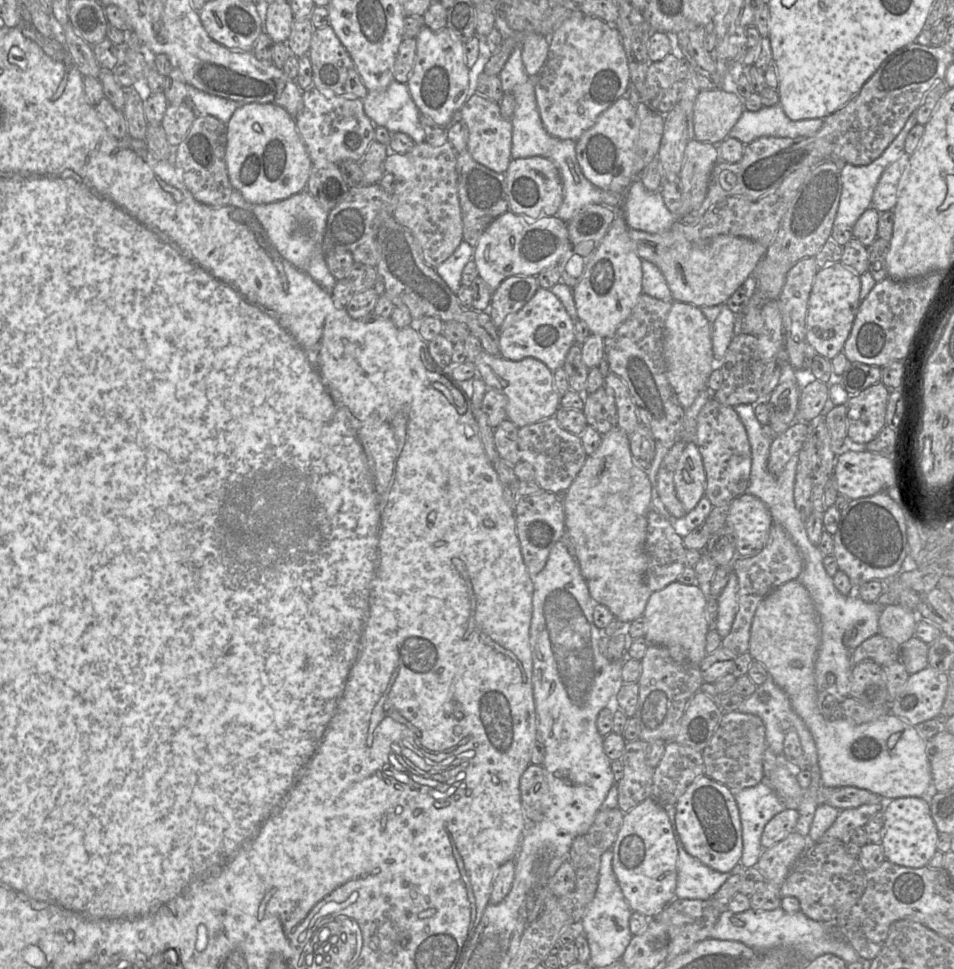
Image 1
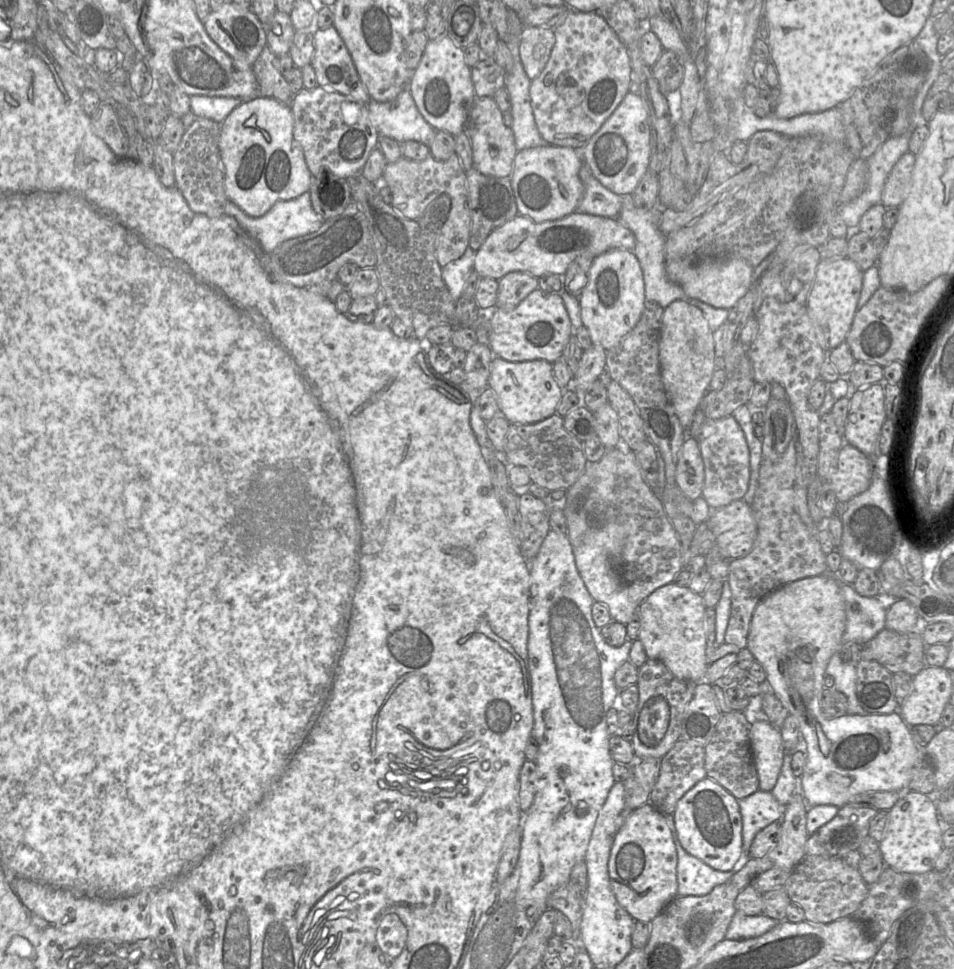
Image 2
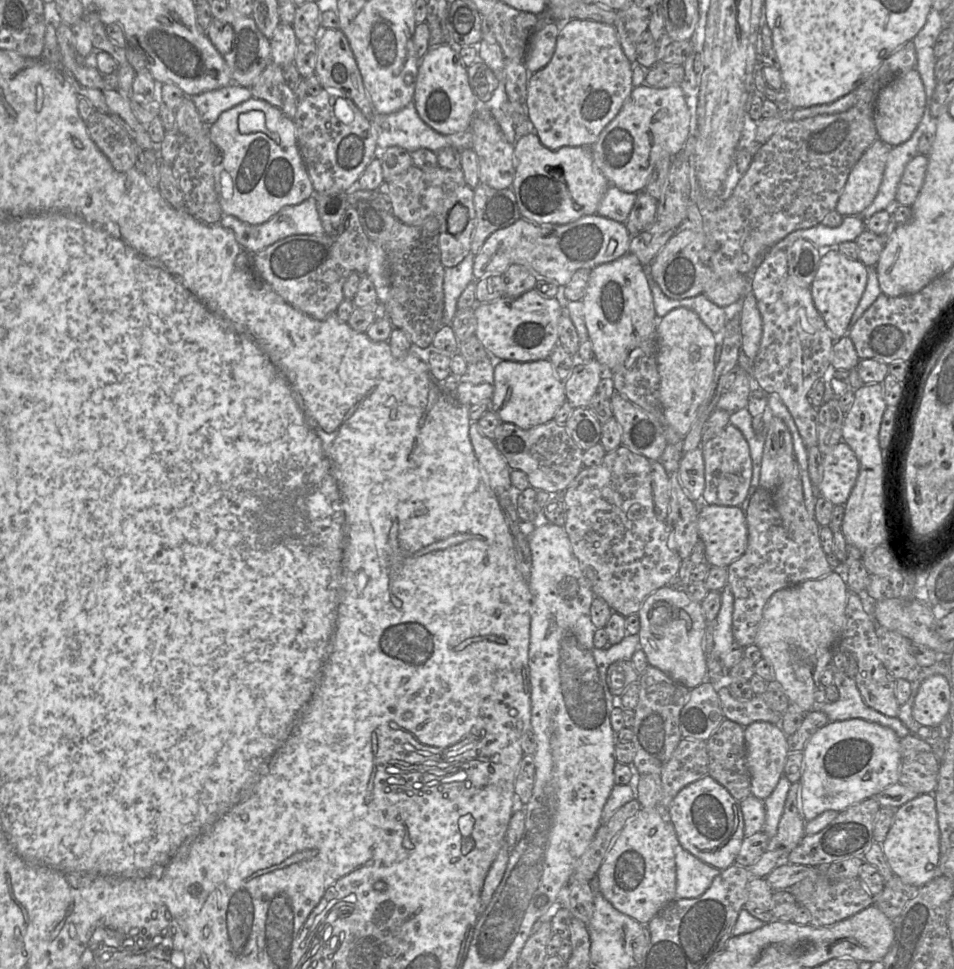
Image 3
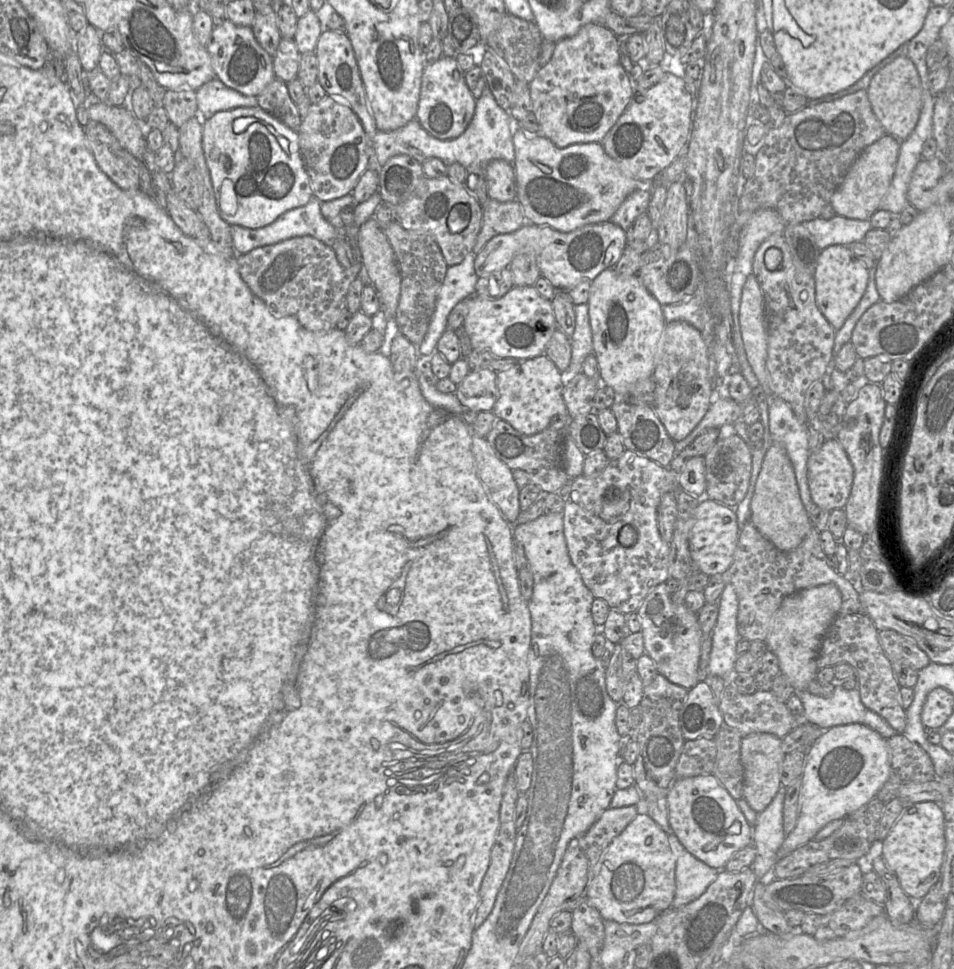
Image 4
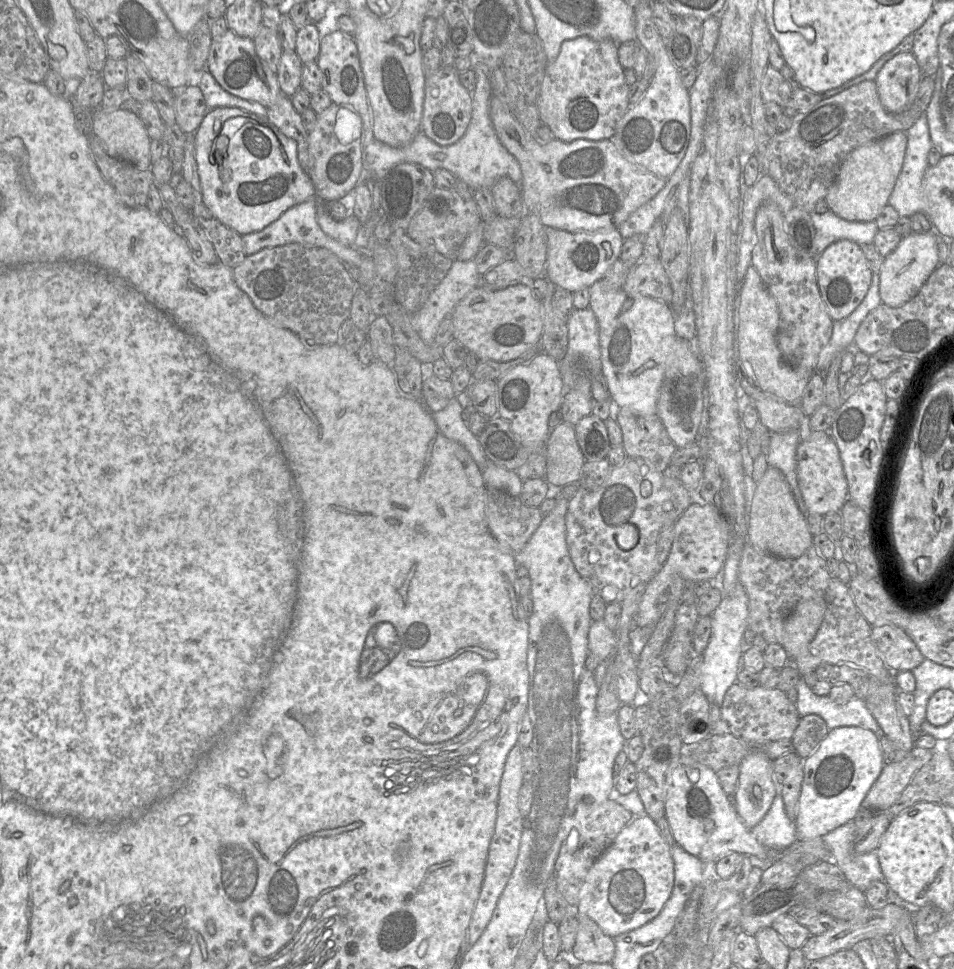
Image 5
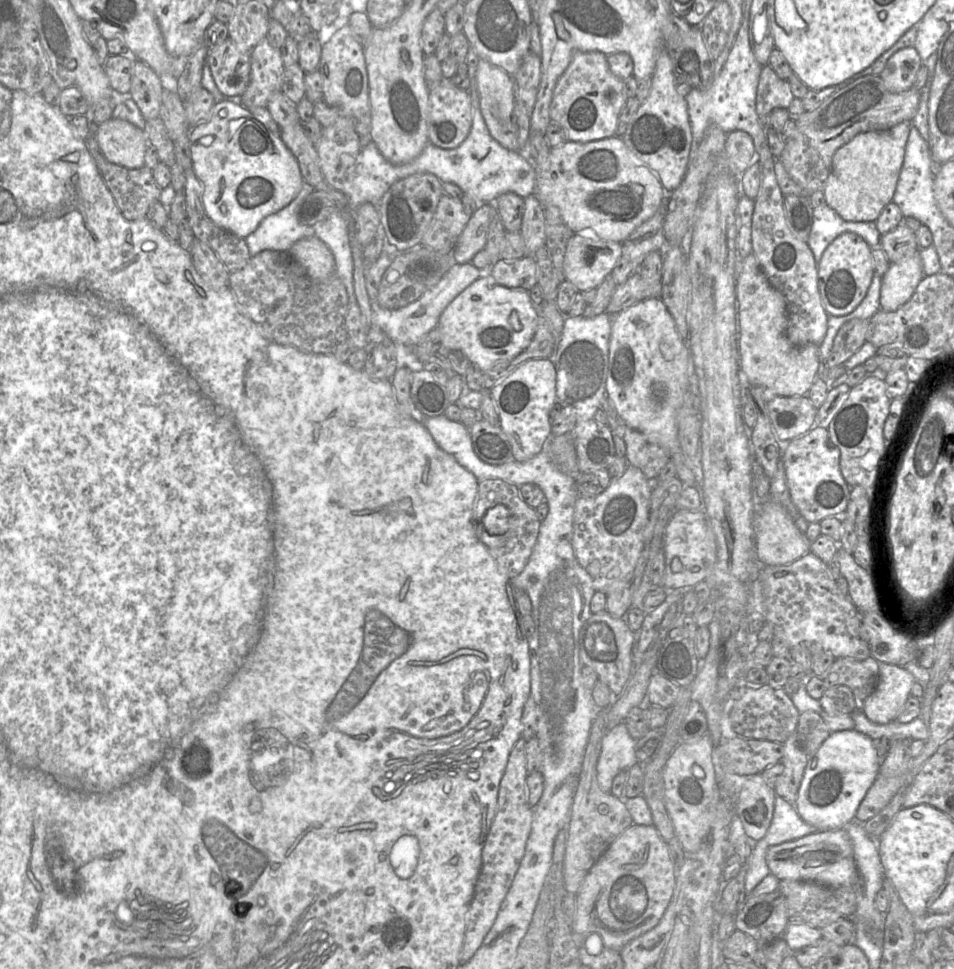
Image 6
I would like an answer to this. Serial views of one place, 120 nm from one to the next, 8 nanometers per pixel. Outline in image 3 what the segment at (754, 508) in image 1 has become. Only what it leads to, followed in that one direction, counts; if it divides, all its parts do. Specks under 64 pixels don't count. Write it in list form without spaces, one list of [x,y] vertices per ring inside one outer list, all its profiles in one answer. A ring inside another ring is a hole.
[[[704,504],[698,513],[699,538],[705,545],[705,561],[710,566],[727,568],[746,550],[748,529],[746,513],[740,506]]]

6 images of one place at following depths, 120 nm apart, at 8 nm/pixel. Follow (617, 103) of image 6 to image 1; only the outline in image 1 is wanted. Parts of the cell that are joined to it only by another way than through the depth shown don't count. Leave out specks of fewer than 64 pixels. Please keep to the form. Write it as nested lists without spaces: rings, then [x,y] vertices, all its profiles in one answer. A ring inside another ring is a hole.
[[[576,8],[549,37],[548,58],[535,77],[535,96],[541,120],[546,131],[553,137],[577,141],[590,129],[598,117],[626,95],[631,86],[627,56],[619,31],[600,18],[588,15]]]

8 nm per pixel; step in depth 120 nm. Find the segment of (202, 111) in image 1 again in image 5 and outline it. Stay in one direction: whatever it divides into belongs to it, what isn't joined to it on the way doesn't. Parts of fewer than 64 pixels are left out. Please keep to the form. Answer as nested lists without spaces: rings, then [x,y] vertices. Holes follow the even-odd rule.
[[[206,69],[198,77],[200,88],[208,110],[219,107],[239,108],[261,117],[267,117],[267,107],[254,101],[248,101],[225,91]]]

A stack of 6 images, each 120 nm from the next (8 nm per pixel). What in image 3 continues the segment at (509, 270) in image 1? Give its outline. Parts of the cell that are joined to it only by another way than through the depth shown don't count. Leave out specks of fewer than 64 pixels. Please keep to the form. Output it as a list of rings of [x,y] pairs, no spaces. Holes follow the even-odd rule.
[[[598,214],[567,224],[536,224],[520,217],[486,239],[474,258],[473,276],[478,280],[486,275],[503,274],[509,266],[518,264],[529,269],[536,280],[548,279],[563,288],[577,270],[593,269],[628,253],[631,238],[625,223]]]

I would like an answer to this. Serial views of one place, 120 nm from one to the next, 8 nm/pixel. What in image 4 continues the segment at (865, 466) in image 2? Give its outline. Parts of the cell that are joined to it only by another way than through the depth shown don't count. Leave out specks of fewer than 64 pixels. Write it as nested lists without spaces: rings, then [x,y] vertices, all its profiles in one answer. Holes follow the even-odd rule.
[[[837,439],[826,440],[807,462],[807,479],[811,498],[820,508],[843,509],[850,496],[854,469]]]

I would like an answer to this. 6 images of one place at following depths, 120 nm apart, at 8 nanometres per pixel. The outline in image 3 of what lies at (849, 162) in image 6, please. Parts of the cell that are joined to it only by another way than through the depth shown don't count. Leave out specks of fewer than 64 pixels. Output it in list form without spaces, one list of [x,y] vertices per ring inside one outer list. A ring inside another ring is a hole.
[[[877,138],[854,165],[836,205],[836,211],[843,217],[859,215],[874,201],[890,148]]]

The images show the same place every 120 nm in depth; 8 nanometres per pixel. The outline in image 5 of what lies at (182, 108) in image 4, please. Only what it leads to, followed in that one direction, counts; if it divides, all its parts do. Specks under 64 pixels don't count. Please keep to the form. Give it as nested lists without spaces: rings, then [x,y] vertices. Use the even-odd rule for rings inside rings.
[[[188,85],[175,92],[175,121],[186,135],[193,135],[208,111],[198,85]]]

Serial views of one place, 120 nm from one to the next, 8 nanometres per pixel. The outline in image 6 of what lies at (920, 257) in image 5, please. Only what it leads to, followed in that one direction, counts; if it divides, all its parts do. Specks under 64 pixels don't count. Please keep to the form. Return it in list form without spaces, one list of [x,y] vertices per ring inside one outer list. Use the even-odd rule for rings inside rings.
[[[919,253],[891,263],[881,280],[880,309],[885,312],[898,310],[912,297],[923,277]]]

